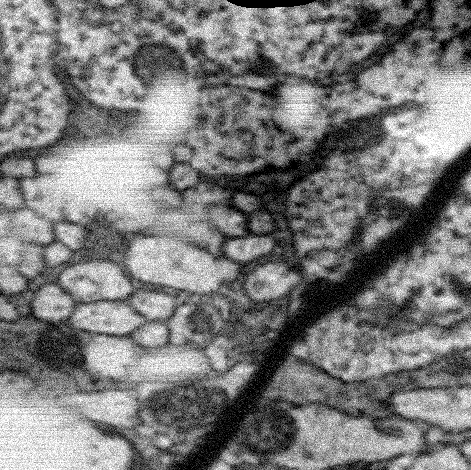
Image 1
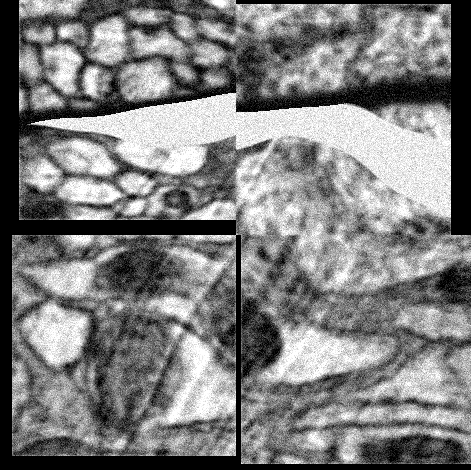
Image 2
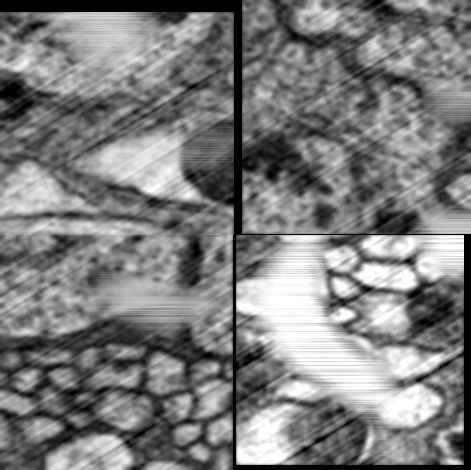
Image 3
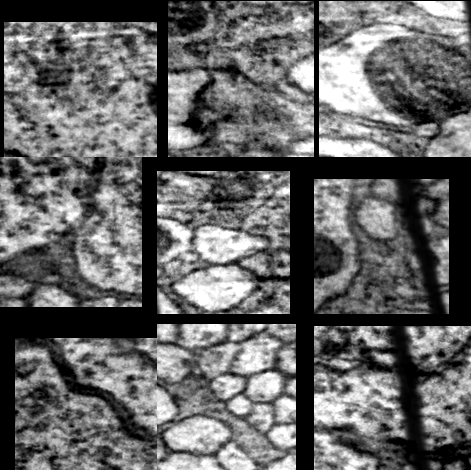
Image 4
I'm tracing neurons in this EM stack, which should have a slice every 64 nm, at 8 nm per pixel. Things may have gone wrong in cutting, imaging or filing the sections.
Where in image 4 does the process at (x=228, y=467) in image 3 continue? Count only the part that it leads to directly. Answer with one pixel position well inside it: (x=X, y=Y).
(x=262, y=419)

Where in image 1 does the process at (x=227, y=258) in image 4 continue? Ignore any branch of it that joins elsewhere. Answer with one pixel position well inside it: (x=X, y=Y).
(x=114, y=409)

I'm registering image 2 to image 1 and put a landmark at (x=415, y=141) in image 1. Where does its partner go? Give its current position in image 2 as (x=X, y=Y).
(x=392, y=34)

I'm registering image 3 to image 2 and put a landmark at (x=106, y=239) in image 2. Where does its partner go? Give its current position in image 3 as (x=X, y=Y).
(x=362, y=325)

